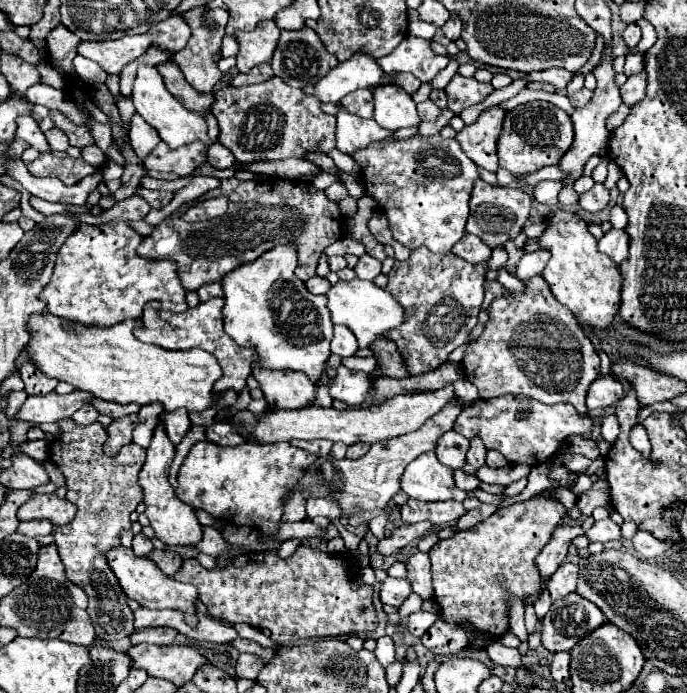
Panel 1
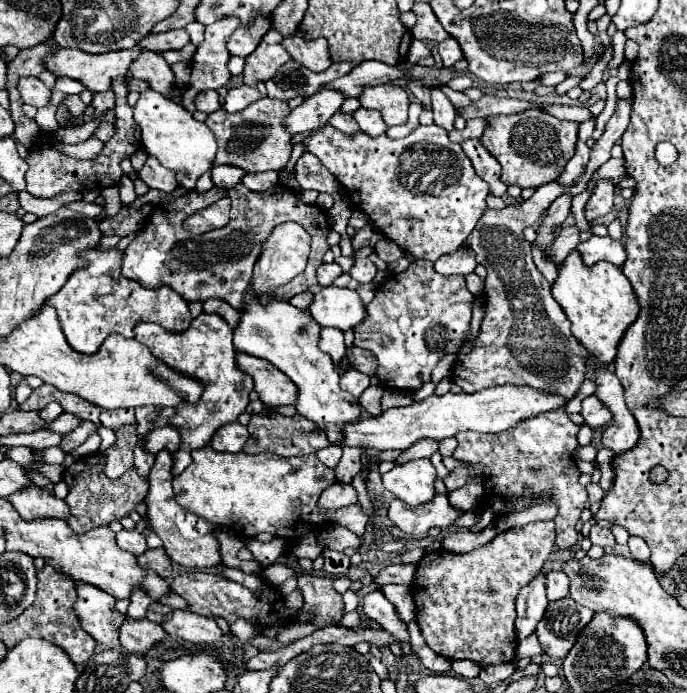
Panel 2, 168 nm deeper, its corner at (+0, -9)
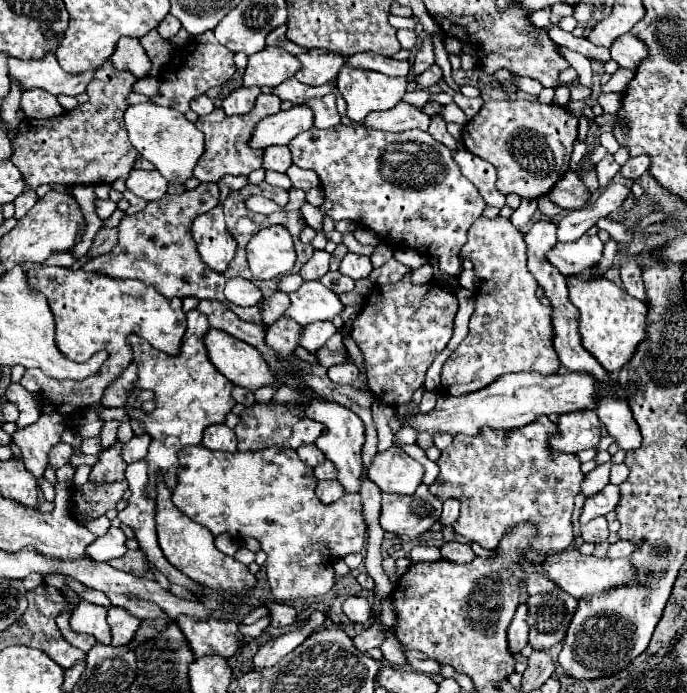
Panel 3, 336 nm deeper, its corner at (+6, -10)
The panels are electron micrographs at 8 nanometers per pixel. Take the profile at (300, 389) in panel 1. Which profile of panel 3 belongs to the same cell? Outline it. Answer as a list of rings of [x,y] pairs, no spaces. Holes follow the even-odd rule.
[[[209,328],[205,344],[213,366],[223,372],[225,378],[229,378],[235,386],[257,392],[259,388],[271,386],[275,382],[275,376],[257,348],[215,328]]]

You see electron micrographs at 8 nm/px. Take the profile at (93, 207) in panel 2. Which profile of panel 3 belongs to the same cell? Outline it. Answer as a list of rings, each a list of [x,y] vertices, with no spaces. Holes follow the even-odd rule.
[[[95,200],[95,212],[103,220],[107,220],[115,212],[115,208],[117,208],[117,204],[111,200]]]

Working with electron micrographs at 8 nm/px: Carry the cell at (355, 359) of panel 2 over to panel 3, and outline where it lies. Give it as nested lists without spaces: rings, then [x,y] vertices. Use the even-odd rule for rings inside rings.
[[[339,332],[331,336],[331,340],[327,342],[327,346],[323,346],[323,350],[319,350],[317,358],[319,358],[319,364],[325,366],[325,368],[347,362],[347,350],[343,346],[343,338],[341,338]]]

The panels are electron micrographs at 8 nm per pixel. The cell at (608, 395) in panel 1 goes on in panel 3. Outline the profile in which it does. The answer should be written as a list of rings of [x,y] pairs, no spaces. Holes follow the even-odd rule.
[[[579,410],[559,416],[559,436],[551,440],[553,450],[579,452],[595,448],[601,438],[601,422],[595,410]]]

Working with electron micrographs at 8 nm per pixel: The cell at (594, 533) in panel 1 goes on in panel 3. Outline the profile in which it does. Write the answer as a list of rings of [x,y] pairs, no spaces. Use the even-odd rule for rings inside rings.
[[[603,516],[591,520],[589,524],[581,526],[581,538],[585,542],[593,542],[593,544],[599,544],[599,542],[607,542],[609,538],[609,528],[607,528],[607,520]]]

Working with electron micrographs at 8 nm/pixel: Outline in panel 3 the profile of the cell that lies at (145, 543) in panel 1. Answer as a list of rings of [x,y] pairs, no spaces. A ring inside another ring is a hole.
[[[109,528],[109,532],[101,538],[97,538],[89,548],[87,548],[87,554],[93,558],[93,560],[99,560],[99,562],[107,562],[111,558],[119,558],[127,552],[127,536],[123,534],[121,528]]]

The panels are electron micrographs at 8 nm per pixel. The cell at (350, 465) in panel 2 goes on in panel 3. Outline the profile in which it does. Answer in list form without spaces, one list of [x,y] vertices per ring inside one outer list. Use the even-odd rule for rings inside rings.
[[[325,460],[323,464],[315,466],[315,476],[319,480],[333,480],[333,478],[337,478],[337,470],[335,470],[335,466],[329,460]]]

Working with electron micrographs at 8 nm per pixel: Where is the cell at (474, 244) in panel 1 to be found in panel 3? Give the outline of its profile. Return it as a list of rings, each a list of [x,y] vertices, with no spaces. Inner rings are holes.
[[[427,262],[427,264],[423,264],[421,268],[413,270],[415,282],[431,282],[431,280],[433,280],[433,270],[435,270],[435,266],[433,266],[431,262]]]

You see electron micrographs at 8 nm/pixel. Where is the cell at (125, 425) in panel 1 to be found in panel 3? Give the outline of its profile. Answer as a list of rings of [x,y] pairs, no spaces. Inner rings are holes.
[[[115,442],[99,454],[99,462],[93,466],[89,476],[95,484],[107,484],[107,482],[117,482],[125,478],[127,464],[121,458],[121,448],[123,444]]]

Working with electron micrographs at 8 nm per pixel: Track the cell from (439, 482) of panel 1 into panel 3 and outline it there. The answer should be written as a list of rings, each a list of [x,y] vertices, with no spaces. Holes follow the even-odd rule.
[[[395,446],[375,456],[367,476],[383,490],[411,496],[423,478],[423,466]]]

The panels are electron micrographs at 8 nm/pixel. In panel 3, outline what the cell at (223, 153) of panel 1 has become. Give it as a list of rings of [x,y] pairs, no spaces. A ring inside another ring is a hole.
[[[223,176],[223,178],[217,182],[217,186],[219,186],[219,190],[221,190],[221,198],[227,198],[229,192],[239,190],[239,188],[243,188],[245,184],[247,184],[247,176]]]

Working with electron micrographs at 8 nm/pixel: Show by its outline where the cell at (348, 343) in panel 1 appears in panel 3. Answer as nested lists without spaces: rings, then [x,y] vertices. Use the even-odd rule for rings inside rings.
[[[317,322],[317,324],[311,324],[303,330],[303,348],[307,352],[317,352],[321,350],[327,340],[337,332],[337,328],[333,326],[333,322]]]

